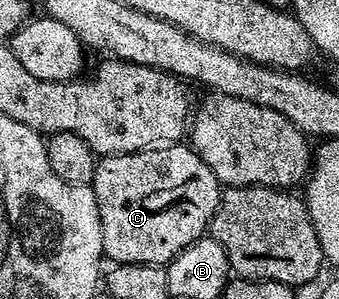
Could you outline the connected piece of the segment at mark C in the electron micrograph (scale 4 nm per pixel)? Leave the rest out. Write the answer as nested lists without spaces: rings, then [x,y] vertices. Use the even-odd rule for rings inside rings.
[[[184,142],[97,159],[90,187],[98,202],[105,257],[116,264],[161,266],[209,231],[222,191],[210,166]]]

